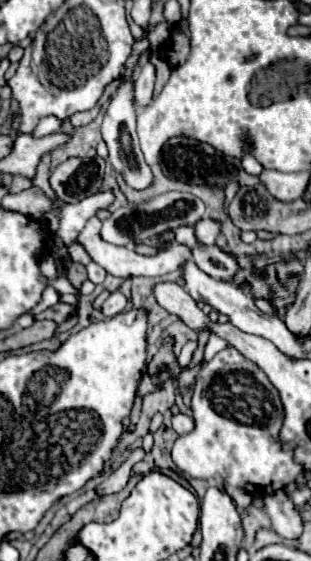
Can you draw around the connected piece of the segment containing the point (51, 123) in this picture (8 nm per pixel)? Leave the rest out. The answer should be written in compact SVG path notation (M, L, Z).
M46 116L46 118L42 118L40 122L38 122L38 126L36 126L36 130L34 130L34 136L36 138L42 138L42 136L48 136L48 134L52 134L52 132L56 132L58 128L60 128L60 120L58 118L54 118L54 116Z

